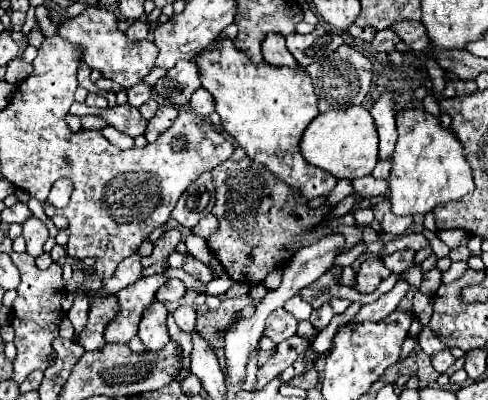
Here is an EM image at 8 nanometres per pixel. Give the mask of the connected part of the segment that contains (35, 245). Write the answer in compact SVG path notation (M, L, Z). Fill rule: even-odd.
M29 216L23 222L23 238L27 242L27 254L31 254L33 258L37 258L43 252L45 240L49 238L49 232L47 232L45 222L41 222L35 216Z

